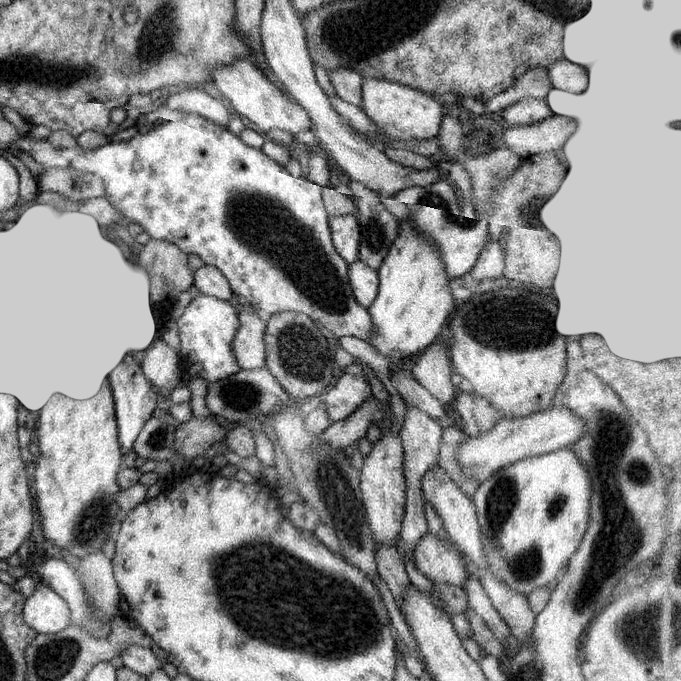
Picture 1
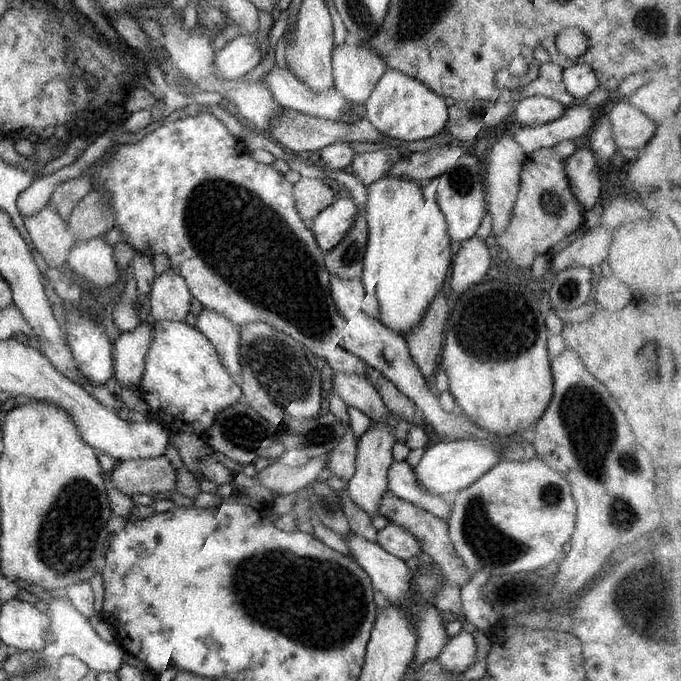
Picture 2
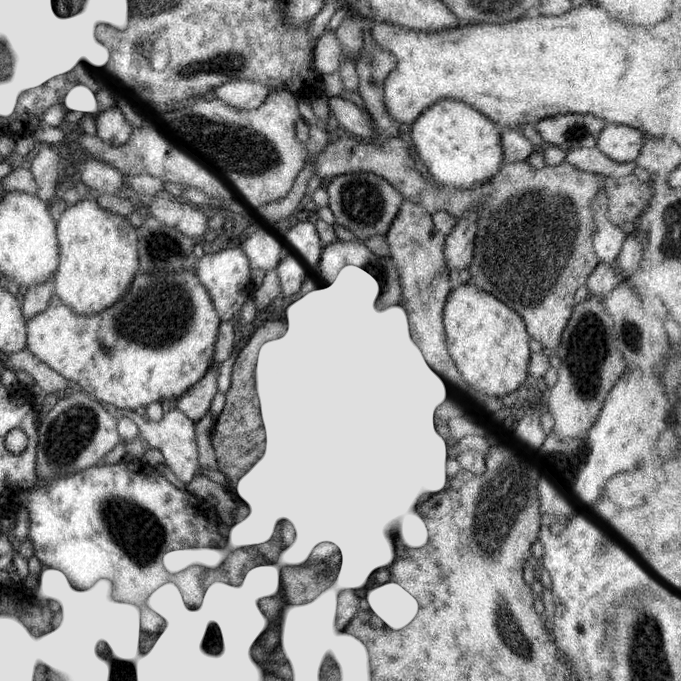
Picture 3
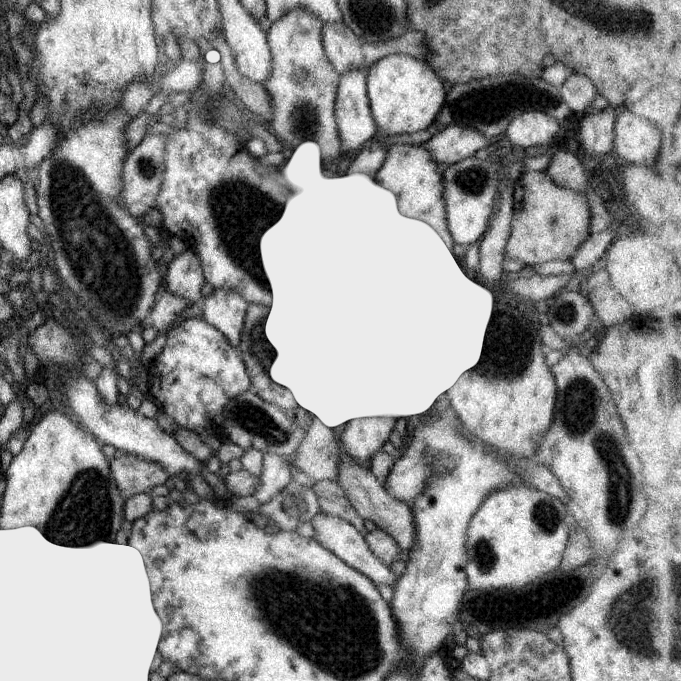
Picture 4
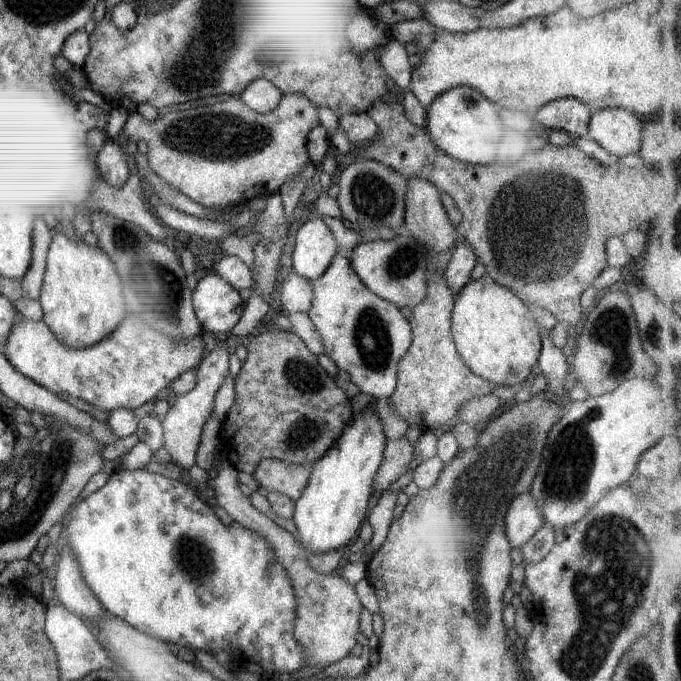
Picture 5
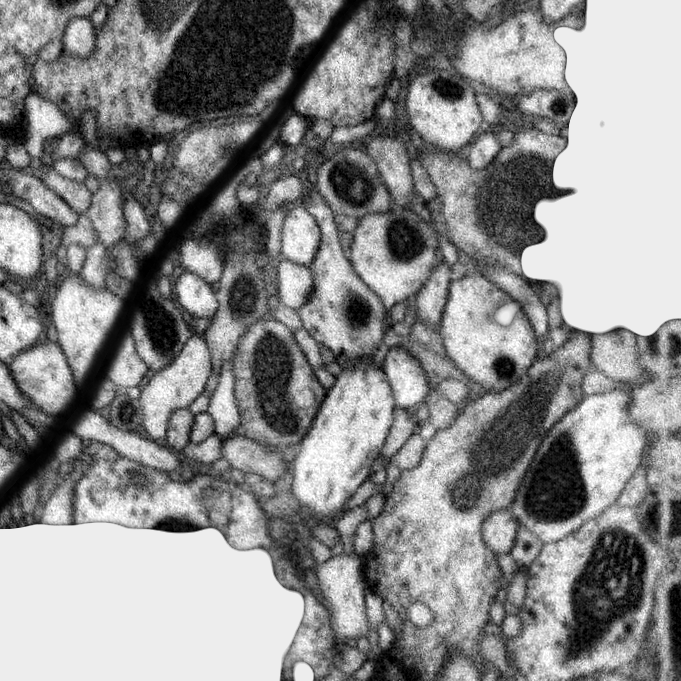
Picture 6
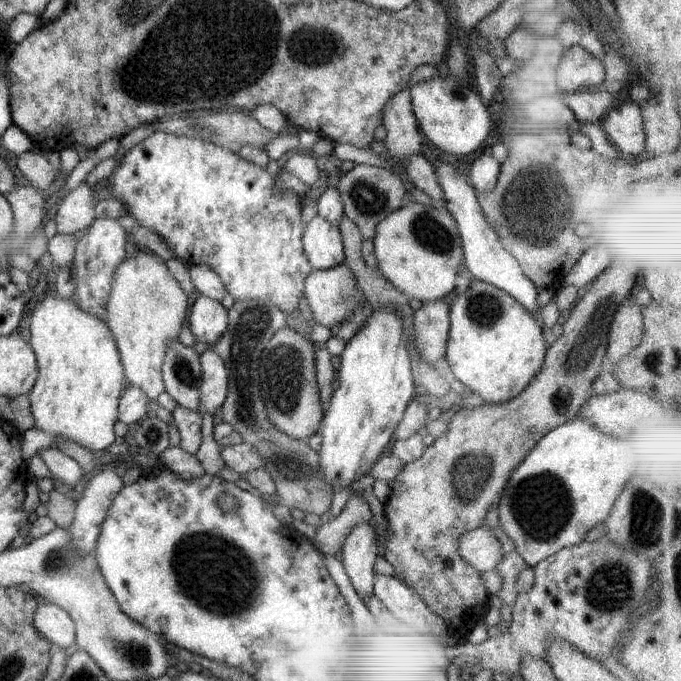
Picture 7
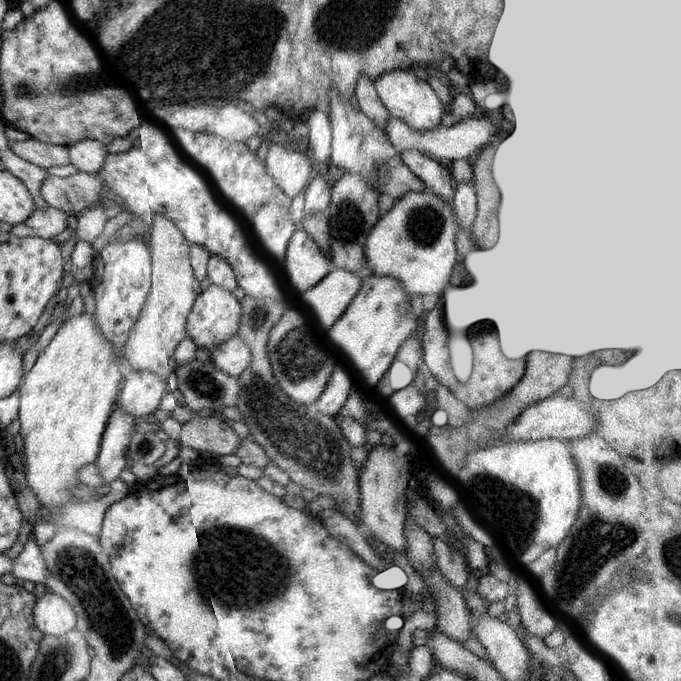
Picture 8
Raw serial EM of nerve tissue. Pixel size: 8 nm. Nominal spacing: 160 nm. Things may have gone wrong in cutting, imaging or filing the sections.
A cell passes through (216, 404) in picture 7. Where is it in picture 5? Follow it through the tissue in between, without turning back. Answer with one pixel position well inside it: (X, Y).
(182, 428)

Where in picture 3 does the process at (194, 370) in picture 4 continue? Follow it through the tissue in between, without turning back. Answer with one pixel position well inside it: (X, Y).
(228, 275)

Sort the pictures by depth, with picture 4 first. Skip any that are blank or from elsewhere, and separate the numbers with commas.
4, 2, 1, 8, 7, 6, 5, 3

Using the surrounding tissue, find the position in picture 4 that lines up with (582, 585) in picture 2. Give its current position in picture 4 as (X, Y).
(573, 602)

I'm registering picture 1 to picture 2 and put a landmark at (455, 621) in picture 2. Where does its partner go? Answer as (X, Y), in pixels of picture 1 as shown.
(472, 657)

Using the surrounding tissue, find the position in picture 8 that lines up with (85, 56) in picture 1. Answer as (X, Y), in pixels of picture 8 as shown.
(90, 65)

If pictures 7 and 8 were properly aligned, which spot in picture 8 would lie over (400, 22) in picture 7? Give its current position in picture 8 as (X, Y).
(380, 8)

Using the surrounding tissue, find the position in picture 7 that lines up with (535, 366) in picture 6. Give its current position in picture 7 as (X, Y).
(540, 370)

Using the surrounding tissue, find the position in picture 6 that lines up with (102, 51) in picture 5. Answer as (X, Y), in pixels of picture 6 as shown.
(116, 62)

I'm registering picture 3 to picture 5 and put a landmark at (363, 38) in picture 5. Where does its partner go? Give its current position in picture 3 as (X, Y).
(348, 44)

